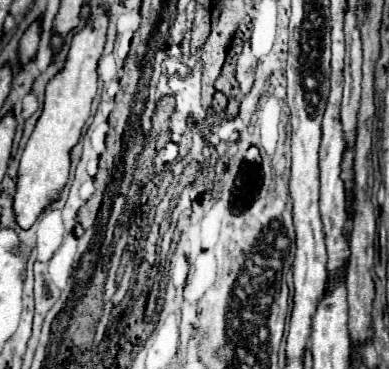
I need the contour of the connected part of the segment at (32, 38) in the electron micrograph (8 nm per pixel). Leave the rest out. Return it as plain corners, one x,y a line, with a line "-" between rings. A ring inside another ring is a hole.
35,22
27,28
27,32
19,42
19,60
21,62
31,60
37,54
37,46
39,46
39,24

